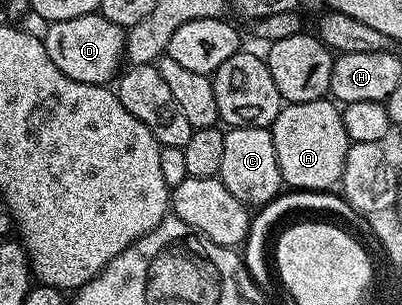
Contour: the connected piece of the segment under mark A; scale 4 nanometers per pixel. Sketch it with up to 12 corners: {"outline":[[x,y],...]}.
{"outline":[[332,98],[285,103],[271,130],[290,188],[340,184],[350,142]]}

